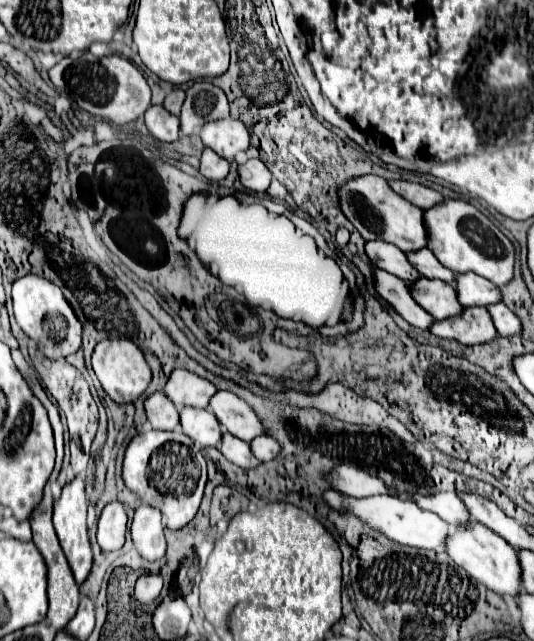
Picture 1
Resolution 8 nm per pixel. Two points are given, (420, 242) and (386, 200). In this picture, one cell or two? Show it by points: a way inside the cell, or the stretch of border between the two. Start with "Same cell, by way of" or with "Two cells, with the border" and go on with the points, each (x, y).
Same cell, by way of (409, 218)

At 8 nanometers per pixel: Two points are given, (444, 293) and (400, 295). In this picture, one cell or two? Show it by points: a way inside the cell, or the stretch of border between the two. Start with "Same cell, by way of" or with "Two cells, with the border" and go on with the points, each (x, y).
Two cells, with the border (409, 283), (411, 297), (414, 298), (414, 300), (424, 310), (427, 310), (428, 314), (431, 314), (435, 318), (435, 320)

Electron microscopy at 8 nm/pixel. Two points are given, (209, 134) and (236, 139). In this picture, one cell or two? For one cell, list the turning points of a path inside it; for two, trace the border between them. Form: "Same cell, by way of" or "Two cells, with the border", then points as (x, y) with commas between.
Same cell, by way of (230, 132)

